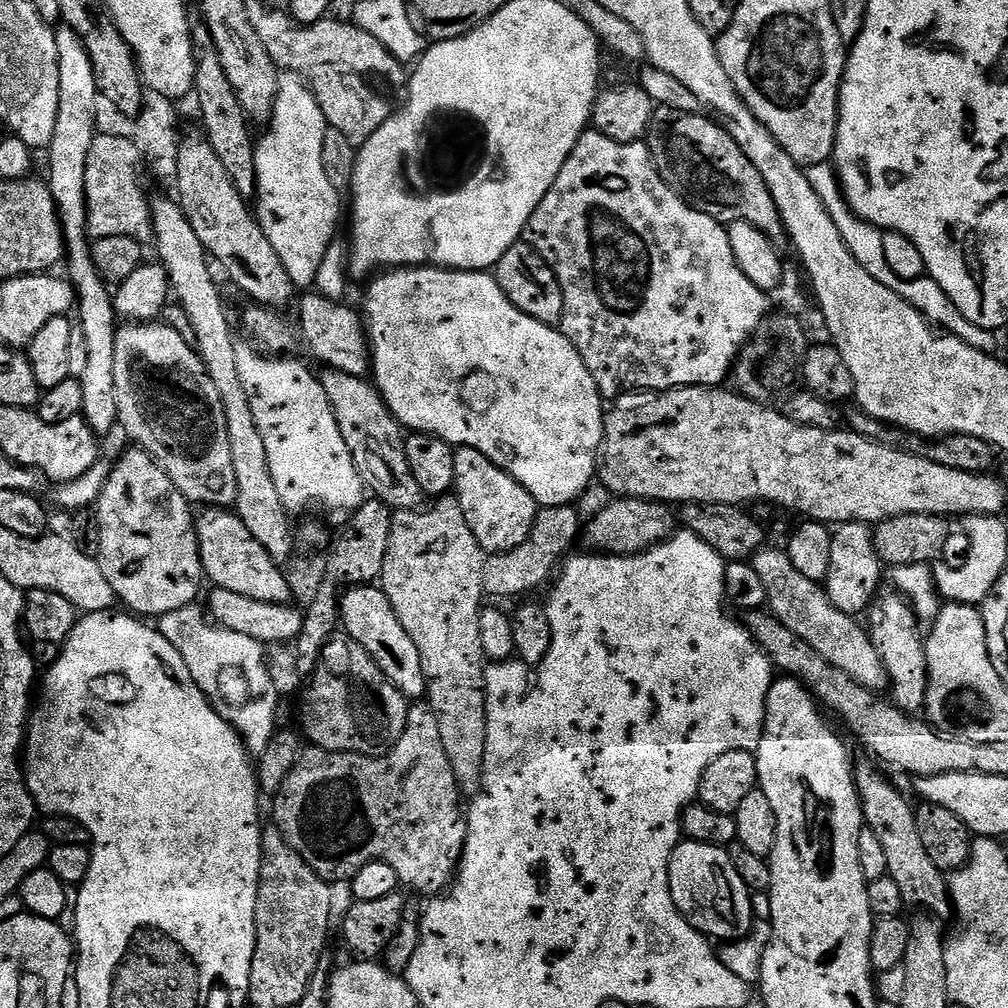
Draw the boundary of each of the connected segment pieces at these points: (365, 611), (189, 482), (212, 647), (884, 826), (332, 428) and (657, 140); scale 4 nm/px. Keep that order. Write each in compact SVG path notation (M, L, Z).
M349 588L340 597L340 619L343 631L364 647L366 654L374 658L382 674L386 674L386 678L403 696L416 702L427 693L426 678L422 674L422 658L418 658L418 646L414 646L414 638L406 634L406 626L398 622L398 614L394 614L394 606L390 606L383 588Z
M132 322L127 326L116 329L116 341L114 342L114 395L118 397L118 424L126 435L132 439L133 445L139 446L154 458L154 462L182 490L188 503L193 506L204 508L226 508L231 509L236 503L236 479L234 478L234 461L230 455L230 437L226 434L226 410L222 410L222 398L218 398L218 390L214 387L214 381L210 374L206 374L206 366L202 358L190 343L189 337L171 328L165 322Z
M200 606L170 610L170 614L159 617L158 631L170 646L174 646L174 650L178 650L178 654L182 654L190 678L198 682L198 690L206 694L215 712L243 738L249 757L258 758L266 754L270 738L278 731L276 707L280 700L276 697L276 684L268 673L265 645L254 638L246 638L246 634L220 627Z
M864 764L861 768L859 765L855 769L856 789L860 795L864 827L872 831L878 837L878 843L884 847L886 866L888 867L887 876L894 878L904 903L909 909L920 908L916 910L923 910L933 918L951 917L954 909L952 906L952 896L948 892L948 880L945 873L941 872L938 866L934 866L934 862L930 862L930 854L926 854L926 850L922 846L922 838L918 835L918 826L916 825L916 808L913 805L908 805L907 798L879 772L879 770L881 771L879 767L876 768L871 768L870 765Z
M248 342L237 343L236 353L238 374L242 378L246 398L250 400L250 410L254 410L254 422L258 422L262 442L266 442L270 478L274 478L278 498L282 498L284 507L292 514L304 512L315 504L324 512L353 513L366 499L366 485L346 446L346 438L342 438L342 430L338 430L330 398L326 398L326 390L322 390L319 375L296 360L288 360L292 358L269 358L258 354L257 349Z
M662 107L653 111L646 143L660 176L689 206L720 224L750 222L750 226L758 226L762 234L769 236L773 244L787 245L788 234L780 211L774 206L774 198L770 198L762 174L758 174L750 158L746 158L727 127L707 115L700 115L699 111L683 112Z

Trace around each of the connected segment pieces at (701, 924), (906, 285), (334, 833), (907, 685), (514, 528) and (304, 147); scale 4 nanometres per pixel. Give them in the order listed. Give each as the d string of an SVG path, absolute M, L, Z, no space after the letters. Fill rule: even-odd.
M685 839L672 852L668 877L674 906L678 906L682 918L686 918L686 922L709 941L741 940L752 931L753 893L748 891L746 882L738 878L738 870L734 870L734 862L730 862L725 849Z
M831 163L815 164L806 171L810 186L814 186L814 191L818 194L818 198L822 198L830 218L834 218L834 226L838 226L838 234L842 234L842 242L846 242L846 250L850 250L850 254L854 254L854 258L858 258L858 266L862 266L862 270L866 270L866 274L870 274L870 278L882 282L882 286L887 286L890 290L894 290L894 294L898 294L903 300L910 302L910 306L914 306L914 310L922 313L929 325L943 330L949 336L957 336L962 342L974 346L974 350L982 350L989 354L997 351L995 349L997 333L982 326L974 326L974 322L970 322L970 318L966 318L962 314L962 310L958 310L958 306L954 306L954 302L950 302L950 298L942 290L942 286L938 286L938 282L934 282L931 278L900 280L898 274L894 274L890 270L890 266L886 266L886 258L882 254L884 232L853 214L852 208L844 200L840 179L836 177L836 169Z
M416 702L408 709L408 725L402 738L398 738L396 745L385 756L359 756L353 752L328 752L324 748L315 746L301 751L300 761L294 766L294 770L290 770L286 782L282 782L280 791L274 797L276 805L272 808L272 816L276 819L273 820L275 827L280 829L285 842L323 880L329 882L335 882L335 880L351 881L352 876L358 874L358 870L362 870L362 866L377 860L378 862L386 862L386 866L394 869L394 874L398 874L401 885L405 889L407 887L413 888L414 891L428 896L427 898L432 898L443 893L451 885L456 870L460 867L460 856L464 853L464 843L468 837L468 821L462 811L462 804L460 808L460 800L462 801L462 793L454 778L454 770L450 770L450 758L446 758L446 750L442 750L442 733L438 730L438 718L427 702Z
M899 594L881 595L870 609L872 645L876 648L884 669L888 672L890 699L901 711L916 714L923 709L928 685L928 663L924 653L924 640L918 621L908 601ZM917 628L917 629L916 629ZM892 692L892 693L891 693Z
M473 448L455 449L454 474L454 499L462 506L466 526L470 526L470 534L478 538L481 550L485 554L495 554L522 546L534 526L538 511L532 495L503 466Z
M280 72L278 94L274 102L272 118L266 125L264 137L259 137L256 146L256 195L254 212L260 221L274 254L282 258L286 274L295 282L297 289L308 290L316 280L315 288L319 295L328 300L341 301L346 292L348 279L348 248L340 242L332 243L336 236L336 227L340 224L341 193L330 186L326 178L326 169L322 166L322 144L326 142L329 125L322 109L315 100L315 94L309 88L309 81L298 72Z

